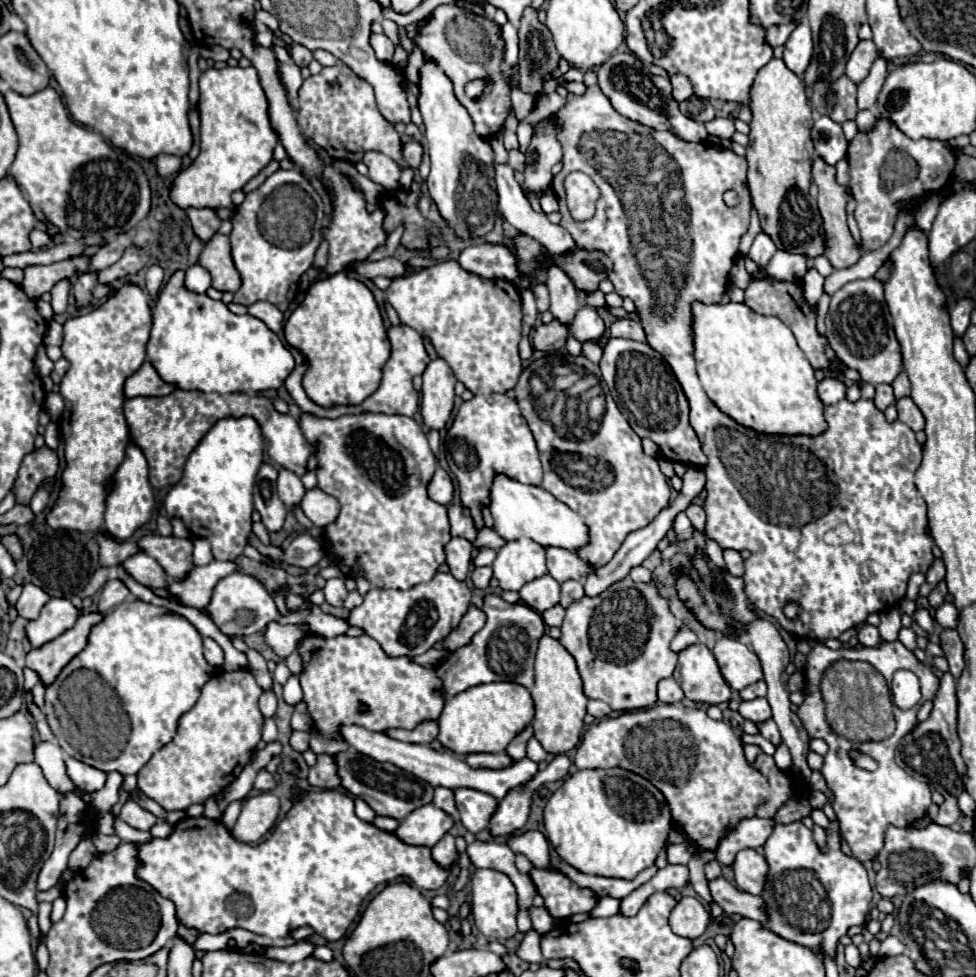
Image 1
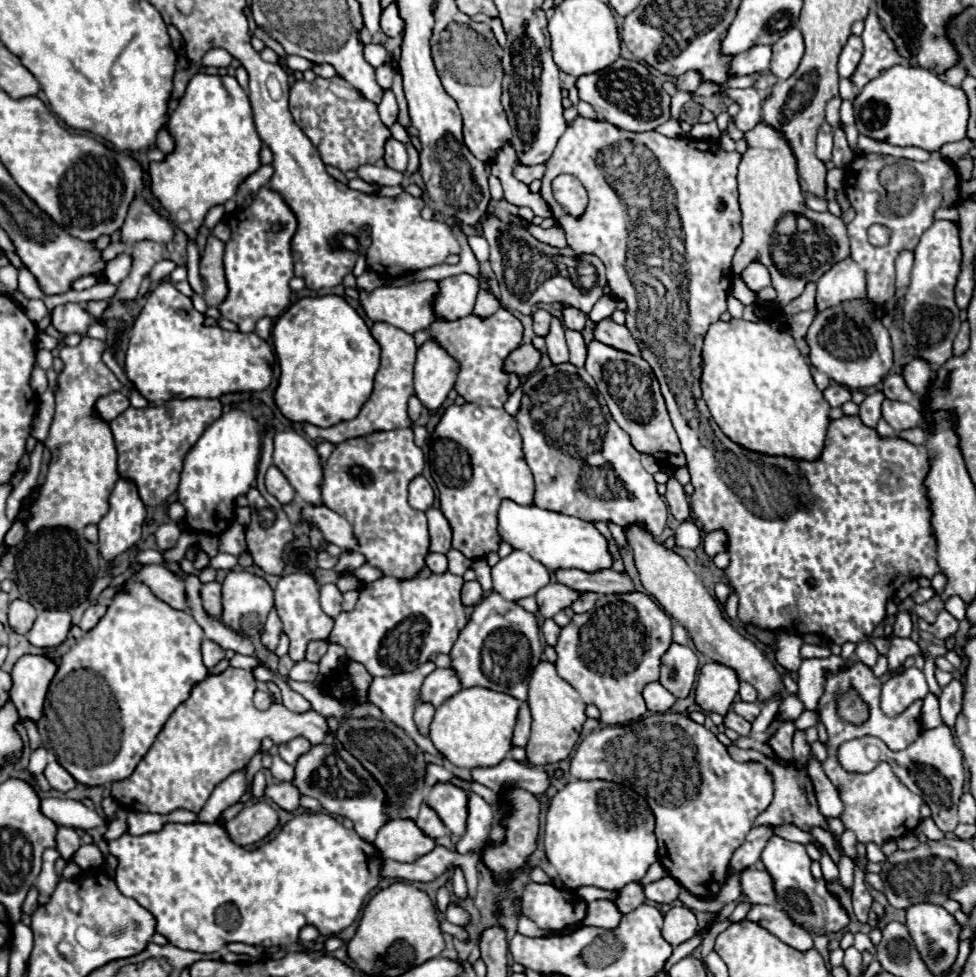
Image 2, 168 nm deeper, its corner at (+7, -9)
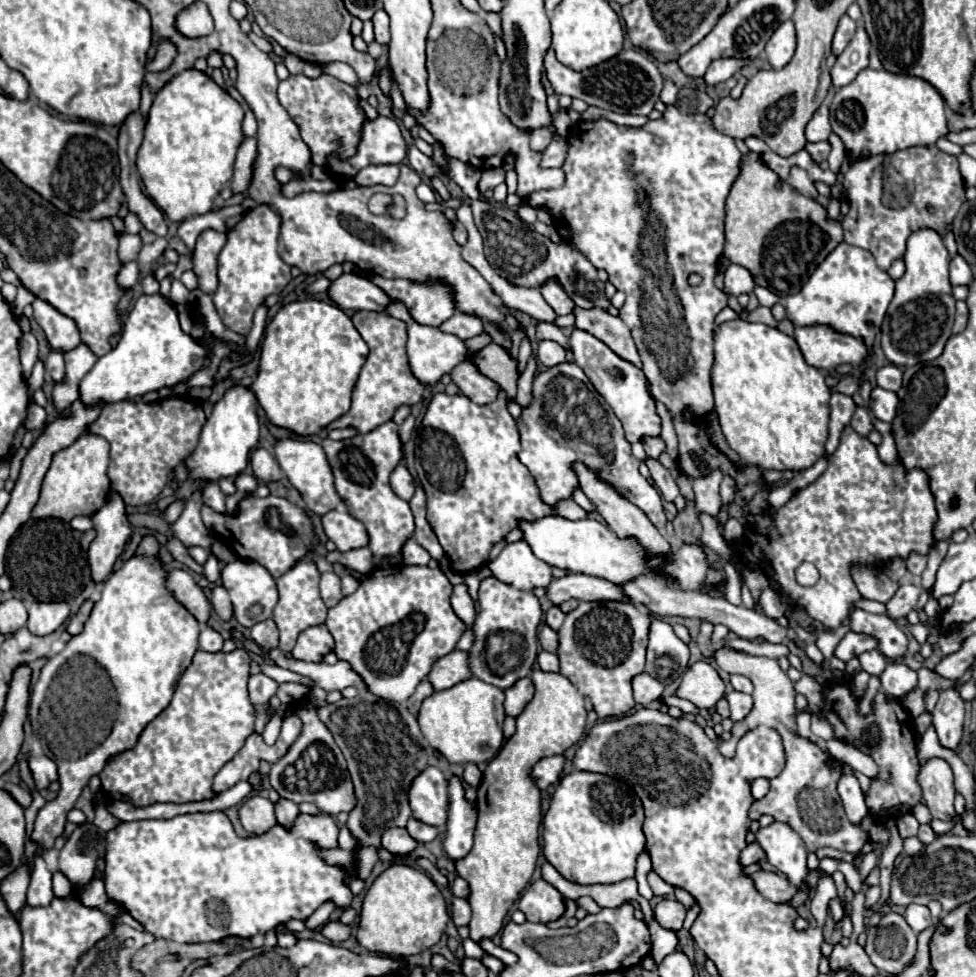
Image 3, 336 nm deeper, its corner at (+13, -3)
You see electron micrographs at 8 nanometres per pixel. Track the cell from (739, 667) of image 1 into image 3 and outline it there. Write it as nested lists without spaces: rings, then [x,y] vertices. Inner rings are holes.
[[[699,660],[689,666],[675,694],[693,702],[697,708],[713,708],[725,696],[725,686],[717,670],[709,662]]]

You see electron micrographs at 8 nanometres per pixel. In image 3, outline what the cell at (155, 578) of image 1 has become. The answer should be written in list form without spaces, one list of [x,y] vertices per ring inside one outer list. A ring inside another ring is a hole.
[[[171,570],[167,586],[175,594],[175,598],[199,620],[199,624],[207,624],[211,616],[211,602],[189,572]]]

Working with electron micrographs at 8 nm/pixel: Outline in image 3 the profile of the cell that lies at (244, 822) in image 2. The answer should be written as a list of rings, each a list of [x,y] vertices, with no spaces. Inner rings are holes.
[[[253,794],[243,802],[239,810],[239,820],[249,834],[265,834],[277,824],[275,806],[263,794]]]

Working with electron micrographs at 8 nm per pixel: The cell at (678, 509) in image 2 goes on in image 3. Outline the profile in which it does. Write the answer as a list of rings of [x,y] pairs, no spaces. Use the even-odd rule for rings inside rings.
[[[647,456],[647,460],[645,460],[645,464],[647,464],[647,468],[649,468],[649,472],[651,472],[651,478],[655,480],[655,486],[657,486],[657,490],[661,492],[661,496],[663,496],[665,500],[673,502],[673,500],[679,496],[679,488],[677,488],[675,478],[671,476],[671,472],[669,472],[659,460],[649,458],[649,456]]]

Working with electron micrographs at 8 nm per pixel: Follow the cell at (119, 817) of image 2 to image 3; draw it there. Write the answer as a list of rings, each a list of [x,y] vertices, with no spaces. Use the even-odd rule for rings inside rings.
[[[91,822],[79,824],[79,826],[73,830],[73,834],[67,838],[65,846],[59,850],[59,870],[67,876],[67,880],[69,880],[75,888],[87,886],[87,884],[93,880],[93,872],[95,872],[97,860],[103,858],[103,854],[105,854],[105,832],[97,830]]]

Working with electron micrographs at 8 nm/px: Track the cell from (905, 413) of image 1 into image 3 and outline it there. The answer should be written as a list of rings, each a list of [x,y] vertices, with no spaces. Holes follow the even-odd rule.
[[[875,386],[871,390],[871,414],[877,418],[877,420],[883,420],[883,422],[891,422],[895,418],[895,412],[897,412],[897,394],[895,392],[889,392],[889,390],[883,390],[879,386]]]

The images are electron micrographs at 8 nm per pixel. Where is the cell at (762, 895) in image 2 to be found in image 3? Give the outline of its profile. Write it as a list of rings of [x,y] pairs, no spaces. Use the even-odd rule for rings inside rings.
[[[763,870],[763,872],[757,872],[757,874],[751,874],[751,878],[755,880],[757,890],[765,898],[769,898],[771,902],[789,902],[797,894],[797,888],[789,886],[789,880],[781,874]]]

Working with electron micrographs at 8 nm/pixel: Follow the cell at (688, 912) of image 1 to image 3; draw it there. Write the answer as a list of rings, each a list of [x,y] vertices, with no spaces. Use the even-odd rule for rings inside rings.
[[[663,898],[655,908],[653,908],[655,920],[665,928],[665,930],[679,930],[685,920],[685,908],[681,902],[673,898]]]

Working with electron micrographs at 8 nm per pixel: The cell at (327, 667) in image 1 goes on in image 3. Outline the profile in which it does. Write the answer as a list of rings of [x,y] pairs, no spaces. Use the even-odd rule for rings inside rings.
[[[453,650],[445,658],[439,658],[433,664],[433,670],[429,672],[429,682],[435,690],[447,690],[467,678],[471,678],[469,670],[469,654],[463,650]]]

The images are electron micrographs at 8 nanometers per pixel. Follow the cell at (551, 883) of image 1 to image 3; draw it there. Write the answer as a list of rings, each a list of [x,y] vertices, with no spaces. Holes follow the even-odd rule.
[[[535,880],[519,898],[519,910],[529,922],[553,922],[557,920],[565,906],[561,892],[545,880]]]

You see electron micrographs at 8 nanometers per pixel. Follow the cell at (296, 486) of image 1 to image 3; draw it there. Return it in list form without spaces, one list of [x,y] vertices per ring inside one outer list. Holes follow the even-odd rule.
[[[255,448],[253,454],[249,456],[249,464],[253,468],[255,478],[259,478],[263,482],[273,482],[273,480],[279,480],[283,476],[283,472],[279,468],[279,462],[265,448]]]

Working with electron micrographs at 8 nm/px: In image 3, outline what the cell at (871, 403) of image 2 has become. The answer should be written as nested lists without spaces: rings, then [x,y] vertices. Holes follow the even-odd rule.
[[[857,408],[853,418],[851,418],[851,428],[861,434],[861,436],[869,436],[869,432],[873,430],[873,420],[867,412],[867,408]]]

